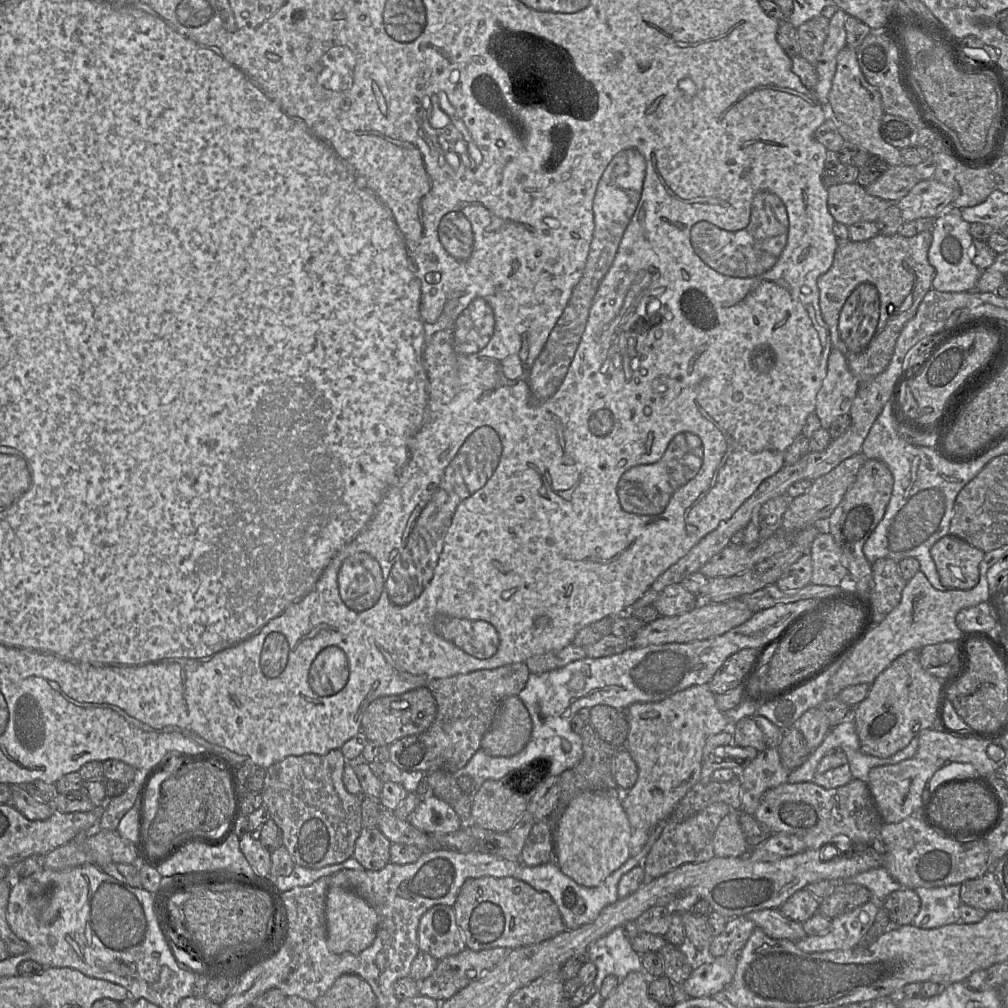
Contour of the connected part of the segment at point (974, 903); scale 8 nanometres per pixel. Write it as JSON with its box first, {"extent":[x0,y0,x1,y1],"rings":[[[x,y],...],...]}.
{"extent":[960,871,1005,912],"rings":[[[992,871],[960,884],[961,902],[985,912],[1002,910],[1005,899]]]}

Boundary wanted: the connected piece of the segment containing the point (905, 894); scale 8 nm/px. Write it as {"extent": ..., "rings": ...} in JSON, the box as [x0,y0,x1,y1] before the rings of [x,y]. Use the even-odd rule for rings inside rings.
{"extent":[883,888,921,926],"rings":[[[902,888],[883,901],[892,926],[909,925],[919,913],[921,901],[914,889]]]}

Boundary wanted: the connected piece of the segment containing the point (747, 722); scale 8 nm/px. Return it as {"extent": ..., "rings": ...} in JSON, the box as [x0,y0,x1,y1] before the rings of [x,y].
{"extent":[731,714,782,752],"rings":[[[754,714],[734,723],[734,736],[731,746],[751,747],[761,752],[770,747],[778,747],[782,730],[764,716]]]}

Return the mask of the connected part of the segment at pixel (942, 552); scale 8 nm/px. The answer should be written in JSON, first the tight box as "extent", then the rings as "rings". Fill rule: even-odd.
{"extent":[930,535,985,590],"rings":[[[947,535],[938,540],[930,550],[931,557],[936,565],[941,584],[947,589],[968,590],[979,582],[979,566],[985,552],[966,542],[965,540]]]}

